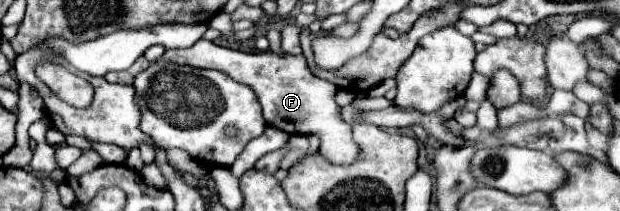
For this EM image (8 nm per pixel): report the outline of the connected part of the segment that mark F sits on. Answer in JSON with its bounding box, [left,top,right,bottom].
[161,40,357,164]

